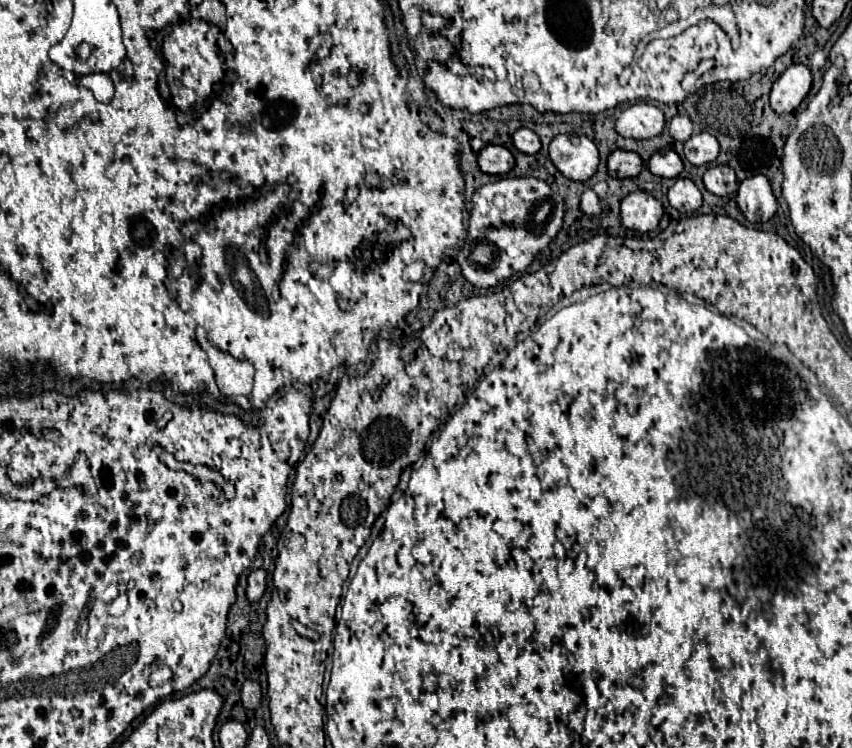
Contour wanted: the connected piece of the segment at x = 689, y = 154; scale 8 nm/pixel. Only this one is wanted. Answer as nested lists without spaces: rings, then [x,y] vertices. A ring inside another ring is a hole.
[[[701,132],[699,136],[691,136],[685,144],[683,144],[683,154],[685,158],[699,166],[699,164],[709,164],[717,158],[719,154],[719,142],[715,136],[711,136],[709,132]]]

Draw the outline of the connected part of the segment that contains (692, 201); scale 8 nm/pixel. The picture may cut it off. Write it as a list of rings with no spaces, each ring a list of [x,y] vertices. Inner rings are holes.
[[[677,178],[669,188],[669,204],[679,212],[695,212],[701,208],[701,192],[689,178]]]

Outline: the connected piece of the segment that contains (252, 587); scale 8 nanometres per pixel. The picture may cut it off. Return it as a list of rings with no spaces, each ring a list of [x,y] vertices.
[[[263,568],[253,570],[253,572],[249,574],[247,598],[249,598],[251,602],[257,602],[257,600],[263,596],[263,592],[265,592],[265,582],[267,582],[267,572],[265,572]]]

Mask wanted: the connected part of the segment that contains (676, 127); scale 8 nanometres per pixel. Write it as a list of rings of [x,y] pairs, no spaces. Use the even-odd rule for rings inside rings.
[[[673,116],[669,122],[669,134],[673,140],[679,140],[679,142],[685,142],[691,136],[691,128],[693,124],[687,116]]]

